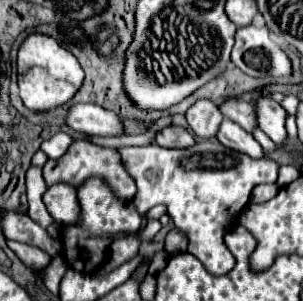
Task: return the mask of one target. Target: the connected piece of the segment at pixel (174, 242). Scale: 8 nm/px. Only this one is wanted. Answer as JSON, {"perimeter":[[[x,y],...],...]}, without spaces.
{"perimeter":[[[173,228],[166,236],[164,249],[169,255],[187,251],[188,242],[184,234],[177,228]]]}

